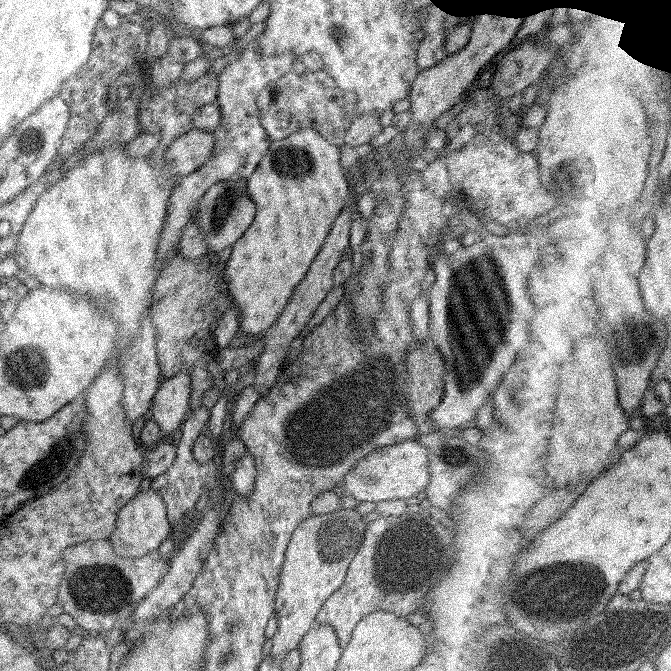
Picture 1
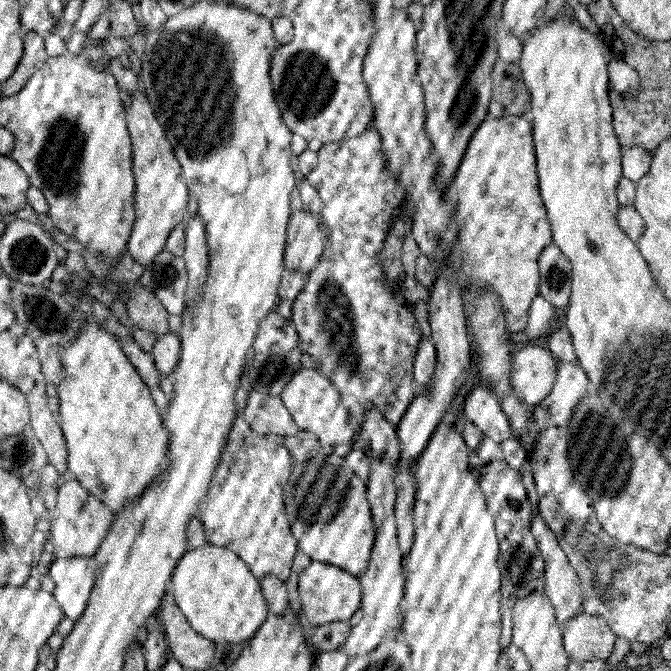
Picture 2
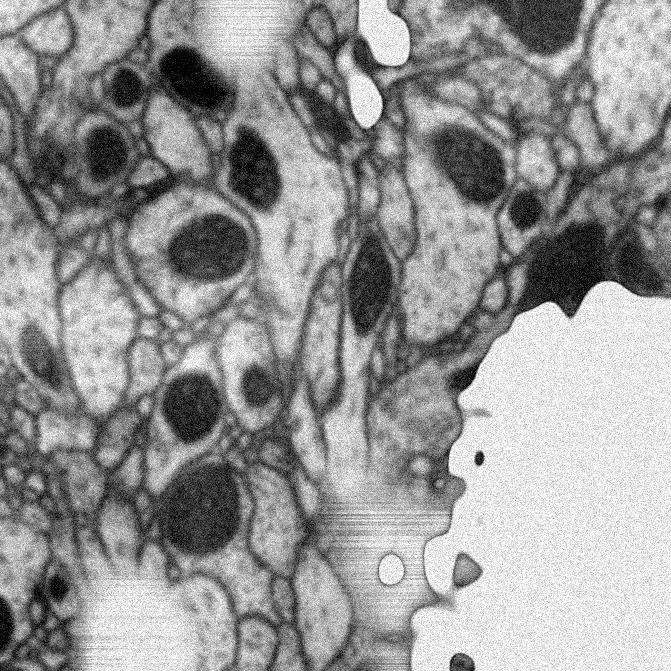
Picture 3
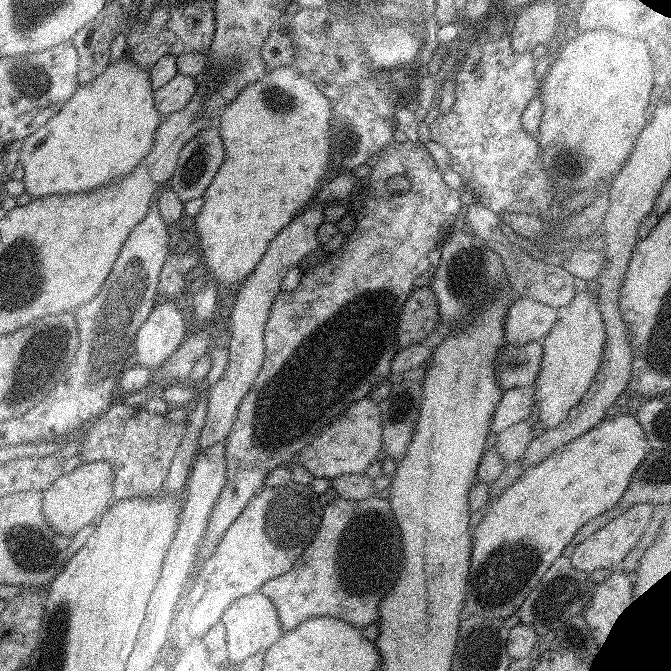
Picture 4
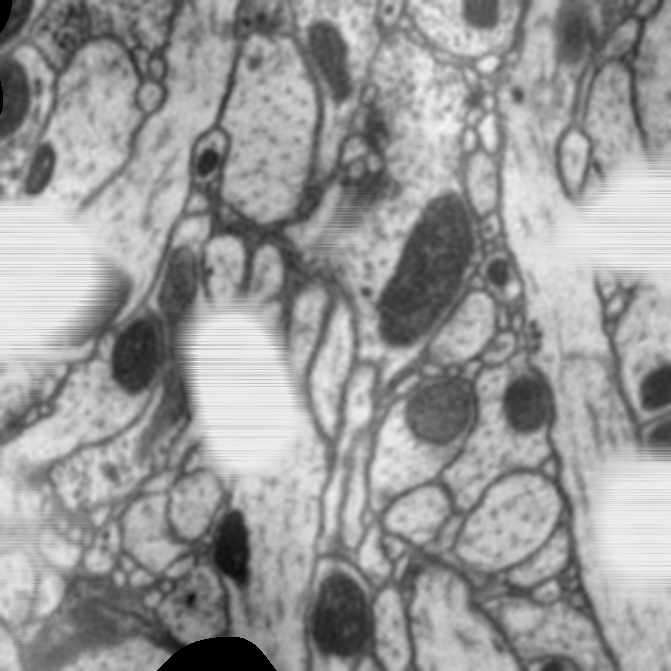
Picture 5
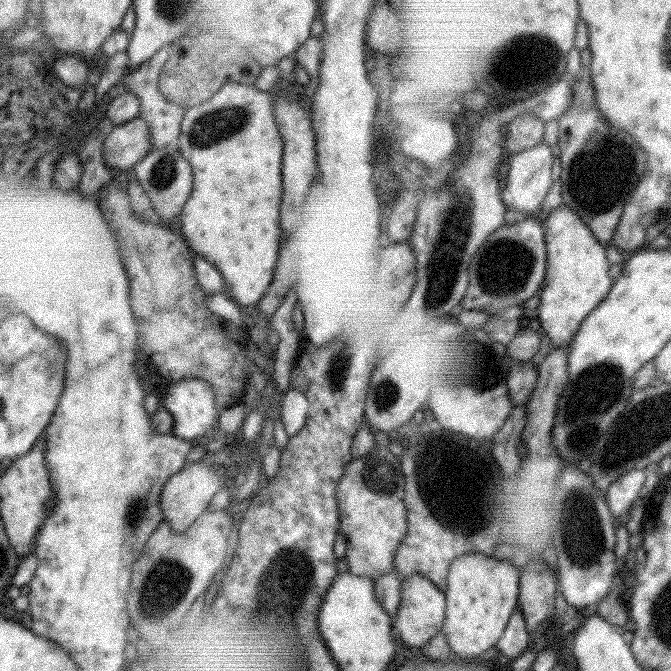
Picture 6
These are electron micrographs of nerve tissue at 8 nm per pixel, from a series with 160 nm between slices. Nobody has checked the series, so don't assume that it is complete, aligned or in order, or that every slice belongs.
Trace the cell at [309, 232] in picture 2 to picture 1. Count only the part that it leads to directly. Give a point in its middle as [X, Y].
[424, 377]

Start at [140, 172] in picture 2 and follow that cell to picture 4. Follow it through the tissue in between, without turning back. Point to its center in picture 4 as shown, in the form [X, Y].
[571, 352]

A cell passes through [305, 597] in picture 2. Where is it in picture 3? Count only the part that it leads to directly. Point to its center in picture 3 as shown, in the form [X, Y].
[258, 643]

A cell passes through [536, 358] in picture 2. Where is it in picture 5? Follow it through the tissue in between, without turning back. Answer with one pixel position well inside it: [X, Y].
[224, 257]

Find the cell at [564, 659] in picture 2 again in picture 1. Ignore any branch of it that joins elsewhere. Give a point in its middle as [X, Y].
[139, 525]

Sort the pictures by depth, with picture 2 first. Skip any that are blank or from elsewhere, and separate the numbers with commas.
2, 5, 4, 1, 6, 3

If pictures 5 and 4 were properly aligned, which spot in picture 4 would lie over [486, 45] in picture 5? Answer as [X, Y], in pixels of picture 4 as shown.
[492, 195]

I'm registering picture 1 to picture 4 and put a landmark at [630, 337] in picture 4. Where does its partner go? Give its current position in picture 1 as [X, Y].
[647, 355]

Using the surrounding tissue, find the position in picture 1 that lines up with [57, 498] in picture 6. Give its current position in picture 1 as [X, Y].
[44, 473]

